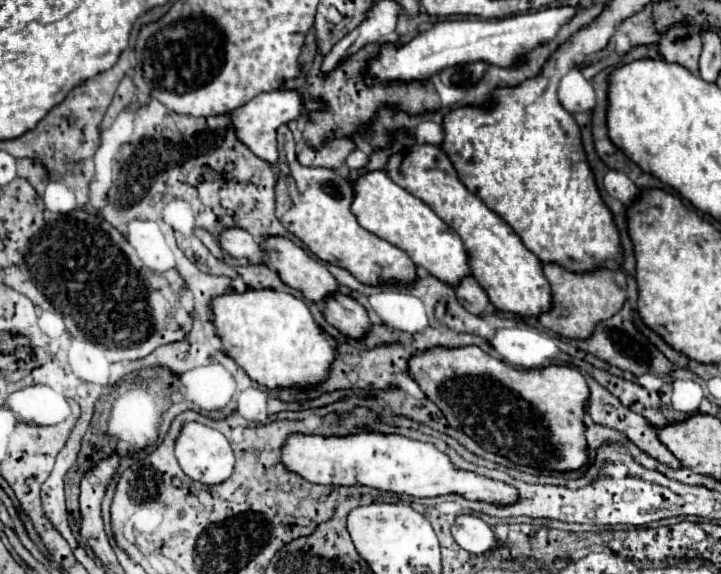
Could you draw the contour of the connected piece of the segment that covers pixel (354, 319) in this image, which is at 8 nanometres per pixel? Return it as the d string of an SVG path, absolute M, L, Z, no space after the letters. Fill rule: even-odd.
M332 294L324 302L326 320L352 340L364 340L370 332L370 318L362 304L344 294Z

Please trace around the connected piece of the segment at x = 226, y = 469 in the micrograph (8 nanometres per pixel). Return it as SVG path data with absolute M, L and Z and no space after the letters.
M198 422L184 426L182 434L176 440L176 458L178 458L184 474L188 474L192 480L208 484L208 486L228 480L234 470L234 452L230 448L230 442L226 440L226 436L204 424L198 424Z

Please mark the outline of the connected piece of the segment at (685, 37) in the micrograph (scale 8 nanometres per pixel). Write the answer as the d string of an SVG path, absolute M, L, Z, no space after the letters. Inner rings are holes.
M674 26L670 28L662 42L660 42L660 54L666 62L674 62L680 66L686 66L692 74L698 74L698 58L702 52L700 42L700 30L690 26Z

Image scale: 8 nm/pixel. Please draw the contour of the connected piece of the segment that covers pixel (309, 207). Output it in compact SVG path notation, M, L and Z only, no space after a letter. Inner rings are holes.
M288 124L278 128L278 152L280 168L276 182L276 216L290 234L300 238L320 260L346 268L354 278L368 286L384 286L388 282L412 284L416 276L416 264L406 252L380 240L364 230L350 210L354 198L354 186L348 178L338 176L326 168L300 166L294 154L294 138Z

